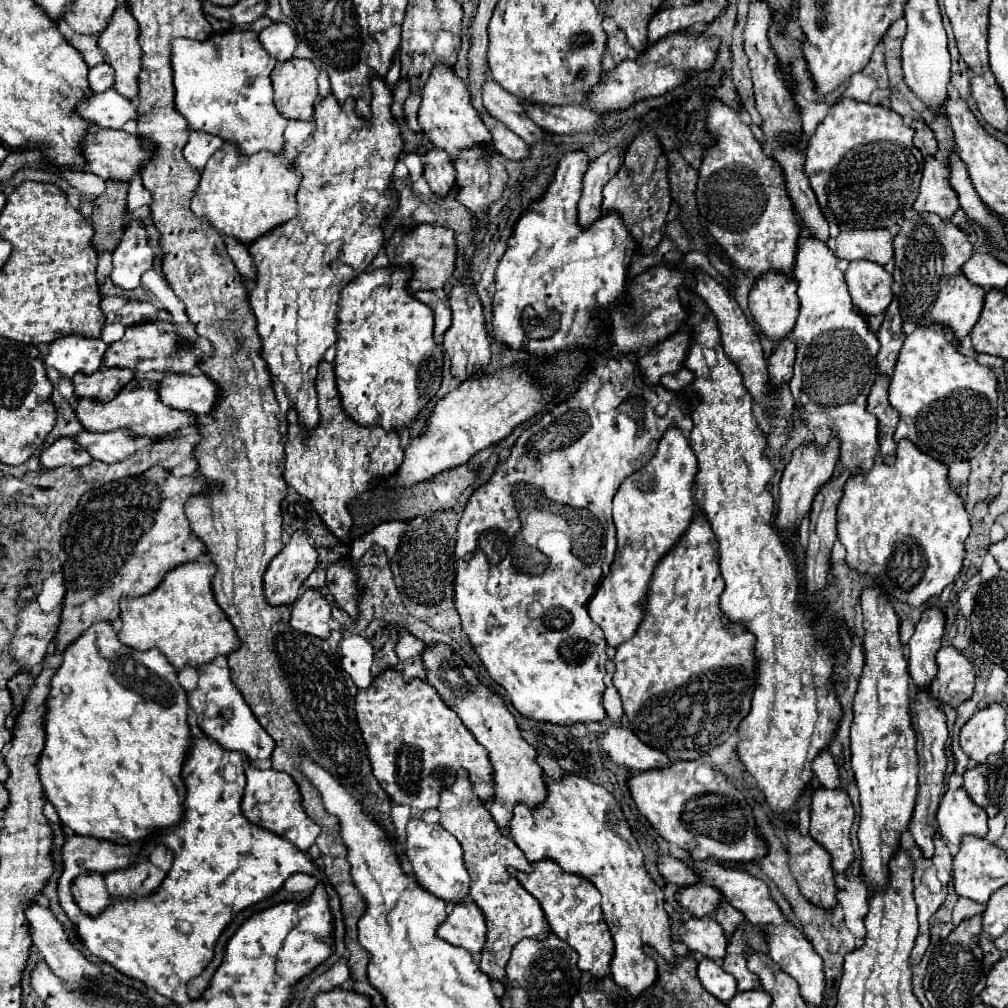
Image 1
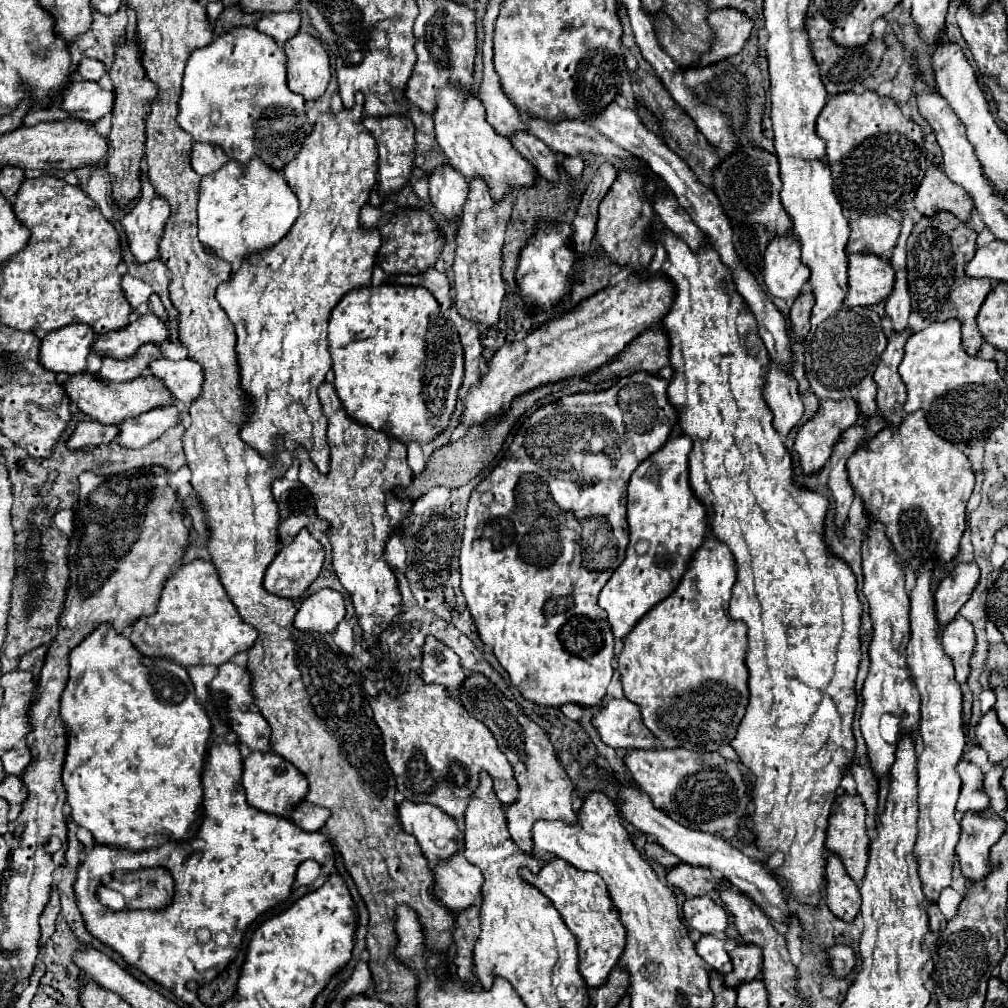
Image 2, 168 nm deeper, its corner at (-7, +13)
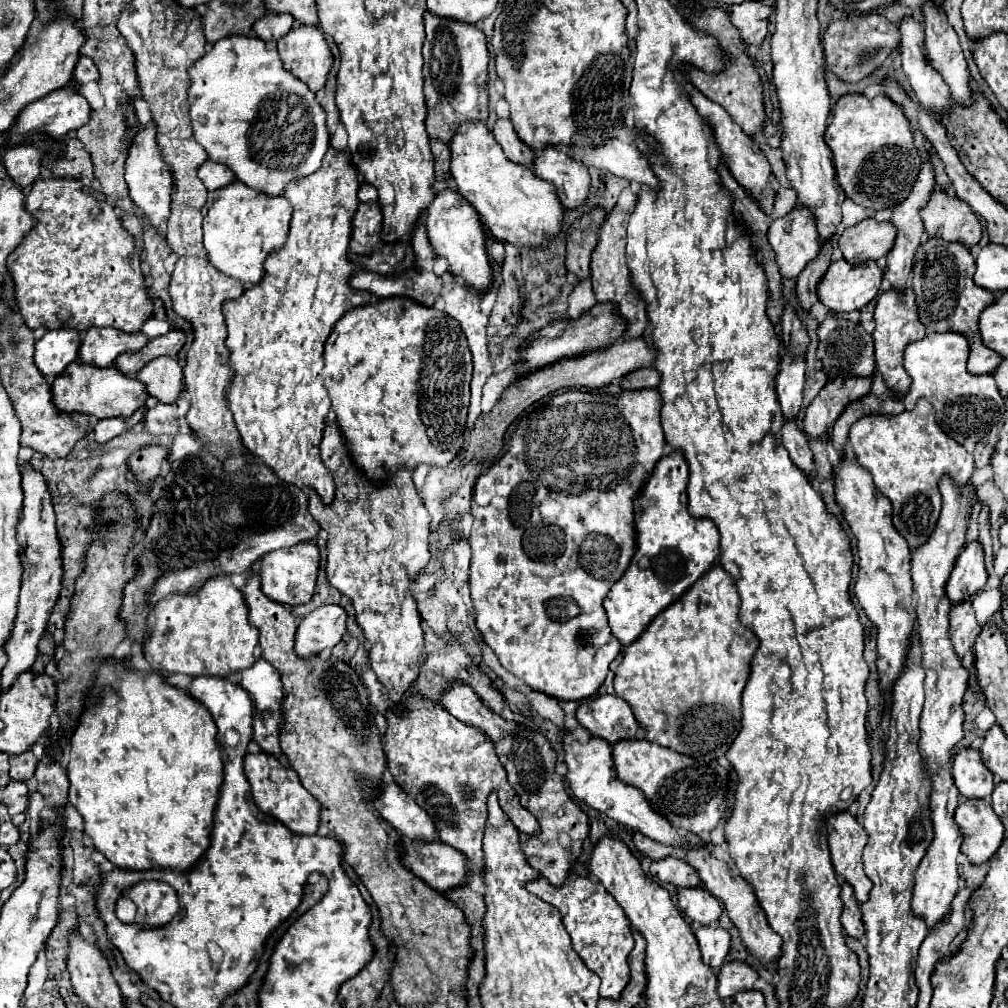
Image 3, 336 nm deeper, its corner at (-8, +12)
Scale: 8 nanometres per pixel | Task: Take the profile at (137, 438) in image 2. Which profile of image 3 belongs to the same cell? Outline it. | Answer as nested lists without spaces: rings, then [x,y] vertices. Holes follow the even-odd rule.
[[[180,396],[178,400],[174,400],[172,404],[162,404],[158,402],[154,408],[150,408],[146,412],[146,430],[150,434],[188,434],[192,438],[194,432],[190,428],[190,424],[186,424],[186,412],[188,412],[188,398]]]

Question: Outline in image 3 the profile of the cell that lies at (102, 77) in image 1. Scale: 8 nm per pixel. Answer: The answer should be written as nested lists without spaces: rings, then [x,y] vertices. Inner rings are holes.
[[[80,56],[76,68],[74,68],[74,80],[80,84],[86,84],[90,80],[98,80],[98,70],[94,66],[94,62],[86,56]]]

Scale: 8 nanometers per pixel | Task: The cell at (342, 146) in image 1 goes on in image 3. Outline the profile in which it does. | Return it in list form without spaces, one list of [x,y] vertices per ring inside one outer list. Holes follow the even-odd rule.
[[[330,148],[320,170],[302,178],[302,182],[292,182],[284,190],[284,196],[294,206],[294,214],[284,246],[266,258],[266,278],[258,286],[248,288],[238,300],[228,300],[224,304],[228,348],[232,354],[230,366],[236,370],[228,390],[228,402],[242,444],[252,456],[272,468],[280,480],[314,488],[326,506],[334,500],[334,480],[326,474],[326,466],[322,466],[322,460],[318,458],[318,446],[330,412],[328,392],[322,384],[322,350],[332,328],[346,312],[372,302],[370,292],[352,290],[348,286],[348,278],[352,276],[352,270],[356,270],[346,258],[346,250],[350,244],[350,222],[358,206],[358,188],[360,180],[356,168],[348,162],[346,154],[336,154],[336,150]]]

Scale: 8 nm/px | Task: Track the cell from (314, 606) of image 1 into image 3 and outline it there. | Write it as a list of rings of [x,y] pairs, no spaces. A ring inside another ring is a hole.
[[[326,604],[300,620],[296,630],[296,654],[310,658],[328,648],[334,648],[346,632],[346,612],[342,606]]]

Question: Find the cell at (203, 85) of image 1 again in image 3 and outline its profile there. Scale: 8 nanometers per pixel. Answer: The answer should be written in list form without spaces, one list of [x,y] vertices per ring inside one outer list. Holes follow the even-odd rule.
[[[226,36],[222,40],[218,40],[192,68],[190,68],[190,80],[192,80],[192,86],[190,86],[190,120],[192,120],[192,126],[194,126],[194,136],[196,136],[196,142],[208,152],[208,156],[214,160],[214,162],[222,162],[226,164],[240,182],[244,182],[246,186],[266,194],[266,196],[280,196],[286,188],[288,182],[292,180],[298,180],[298,178],[304,178],[312,172],[318,170],[318,166],[322,164],[322,158],[326,154],[326,150],[330,148],[330,134],[328,134],[328,128],[326,128],[326,112],[324,108],[320,106],[320,102],[316,102],[316,94],[304,84],[300,82],[296,76],[292,76],[290,72],[284,70],[282,66],[282,60],[278,56],[278,50],[276,48],[270,48],[264,40],[256,38],[256,36]]]

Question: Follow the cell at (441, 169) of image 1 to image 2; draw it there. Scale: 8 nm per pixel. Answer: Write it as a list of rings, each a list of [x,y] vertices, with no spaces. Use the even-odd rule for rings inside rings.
[[[449,163],[439,165],[429,173],[429,197],[447,219],[459,219],[467,191],[467,179]]]

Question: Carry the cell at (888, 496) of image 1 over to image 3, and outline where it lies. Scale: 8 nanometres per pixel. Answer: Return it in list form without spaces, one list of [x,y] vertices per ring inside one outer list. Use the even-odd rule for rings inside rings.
[[[920,398],[914,410],[904,410],[898,416],[862,416],[852,424],[848,440],[858,462],[874,476],[876,488],[890,498],[894,526],[908,540],[910,548],[926,542],[936,526],[940,516],[938,480],[948,474],[956,484],[964,484],[974,472],[974,456],[940,430],[932,404],[926,398]]]

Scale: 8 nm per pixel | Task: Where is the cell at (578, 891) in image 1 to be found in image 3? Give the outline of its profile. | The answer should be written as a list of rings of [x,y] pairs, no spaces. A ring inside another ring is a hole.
[[[570,876],[562,886],[550,886],[546,878],[538,878],[534,882],[528,882],[526,888],[538,898],[542,898],[544,902],[558,908],[558,912],[562,914],[566,932],[572,938],[574,950],[584,960],[584,964],[592,972],[596,972],[602,980],[600,996],[618,1000],[622,996],[622,990],[630,982],[628,954],[634,948],[630,922],[624,916],[624,910],[618,906],[618,902],[606,892],[602,884],[596,884],[594,880],[584,876]]]

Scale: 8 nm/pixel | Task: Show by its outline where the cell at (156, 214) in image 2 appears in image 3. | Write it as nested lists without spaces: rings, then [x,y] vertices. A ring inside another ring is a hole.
[[[154,122],[148,128],[140,128],[130,148],[126,160],[126,184],[130,198],[142,210],[152,226],[160,226],[170,216],[170,194],[172,194],[172,174],[166,162],[162,160],[160,148],[156,144],[156,126]]]

